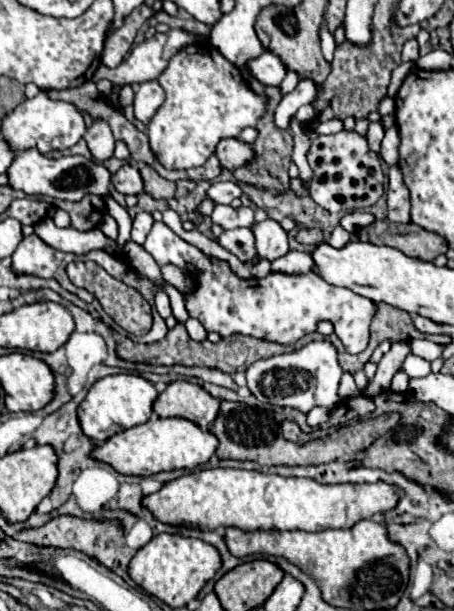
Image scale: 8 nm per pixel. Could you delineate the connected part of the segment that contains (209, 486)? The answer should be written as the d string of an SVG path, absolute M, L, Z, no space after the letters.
M202 469L168 481L158 493L146 495L142 503L162 523L198 525L204 529L238 527L244 531L324 531L348 529L362 519L386 513L398 505L402 491L386 481L324 485L306 477L266 475L246 469Z

